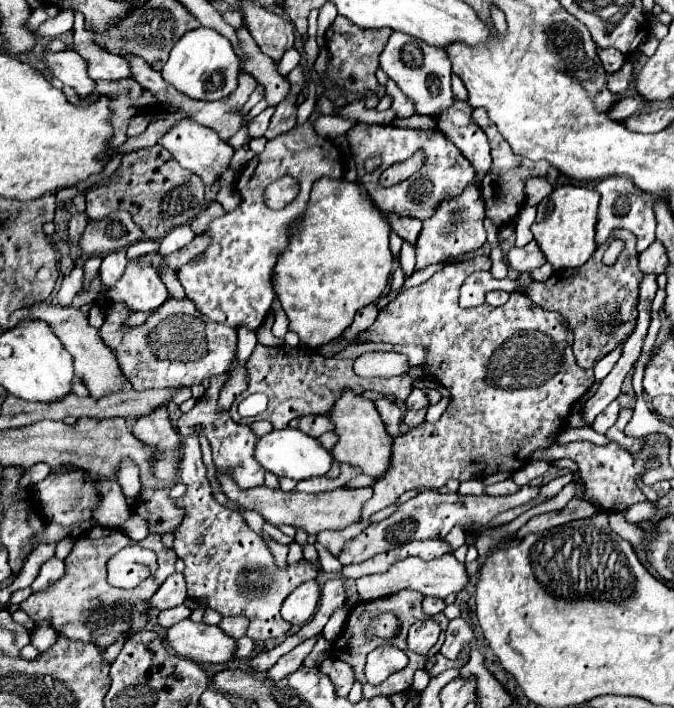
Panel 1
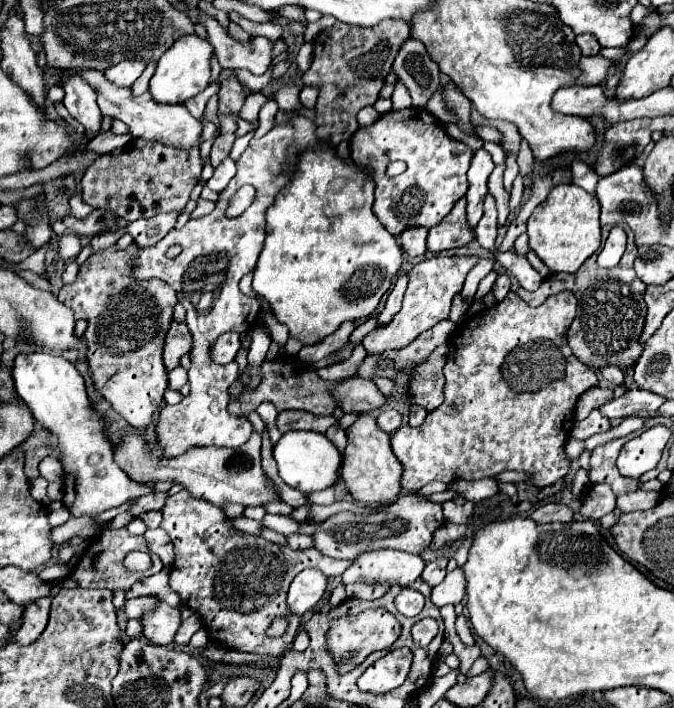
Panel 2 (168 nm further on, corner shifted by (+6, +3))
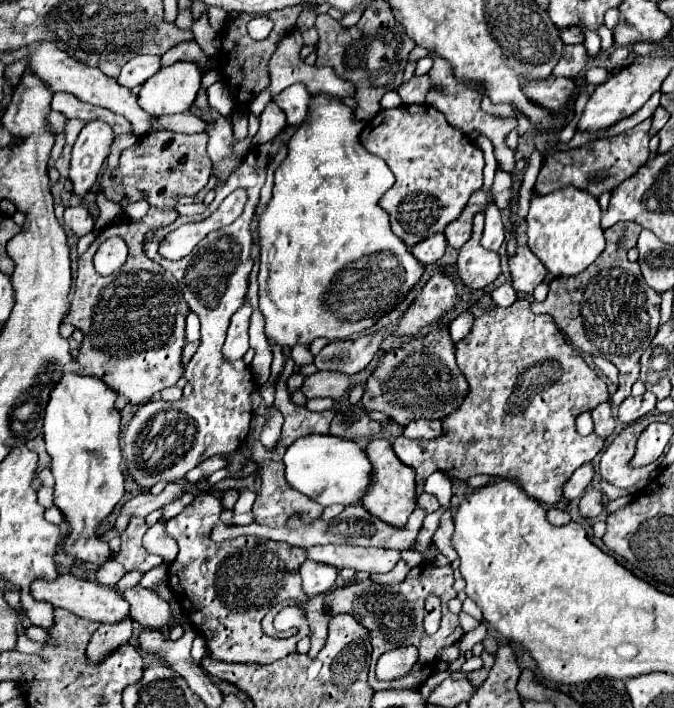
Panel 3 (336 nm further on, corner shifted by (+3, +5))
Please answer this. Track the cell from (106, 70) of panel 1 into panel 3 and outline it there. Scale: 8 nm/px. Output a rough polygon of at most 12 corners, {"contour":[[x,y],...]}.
{"contour":[[136,56],[116,78],[126,88],[142,86],[160,70],[160,56]]}

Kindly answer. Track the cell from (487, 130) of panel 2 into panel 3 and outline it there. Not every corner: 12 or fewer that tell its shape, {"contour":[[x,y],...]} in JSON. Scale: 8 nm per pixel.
{"contour":[[434,56],[426,104],[448,124],[488,136],[502,170],[514,170],[506,136],[516,120],[480,110],[482,96]]}

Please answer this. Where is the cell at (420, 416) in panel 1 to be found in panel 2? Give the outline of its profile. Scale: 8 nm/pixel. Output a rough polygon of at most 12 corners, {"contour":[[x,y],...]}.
{"contour":[[385,410],[377,418],[377,426],[393,434],[401,426],[401,414]]}

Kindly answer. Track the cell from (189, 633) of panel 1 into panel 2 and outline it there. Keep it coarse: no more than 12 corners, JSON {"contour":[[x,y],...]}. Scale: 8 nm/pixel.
{"contour":[[159,602],[139,620],[143,636],[171,646],[181,626],[179,610]]}

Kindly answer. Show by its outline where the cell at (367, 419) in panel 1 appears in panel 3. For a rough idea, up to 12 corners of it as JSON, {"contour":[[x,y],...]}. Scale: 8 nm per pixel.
{"contour":[[386,438],[370,440],[362,506],[392,526],[414,510],[412,468]]}

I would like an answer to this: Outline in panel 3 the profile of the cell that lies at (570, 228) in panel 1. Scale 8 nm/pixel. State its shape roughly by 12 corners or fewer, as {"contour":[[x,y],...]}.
{"contour":[[532,194],[528,246],[554,276],[604,250],[598,200]]}

